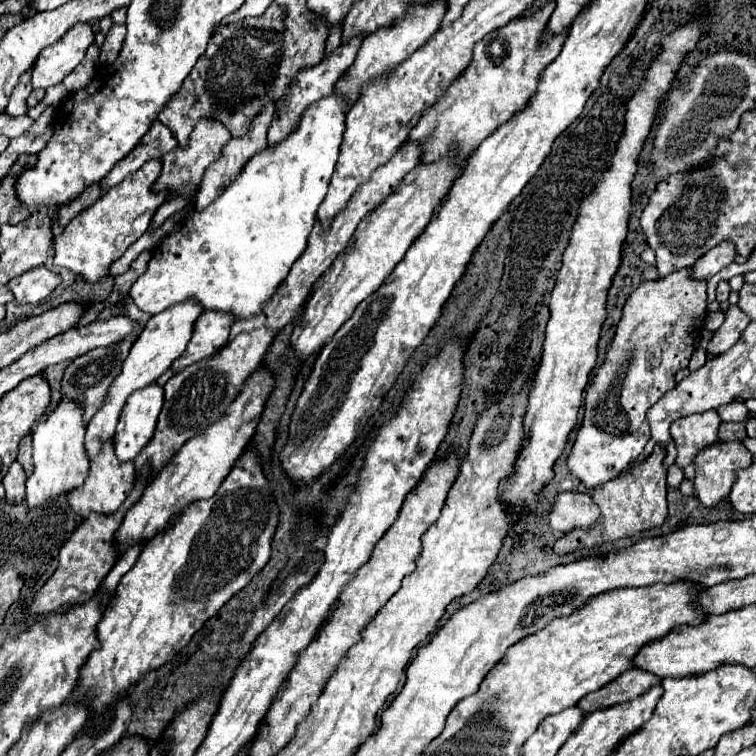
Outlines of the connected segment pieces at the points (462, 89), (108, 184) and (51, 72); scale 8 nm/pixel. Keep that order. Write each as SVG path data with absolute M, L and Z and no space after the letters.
M553 1L549 5L545 5L539 13L533 13L531 17L509 21L503 29L489 33L487 37L483 37L483 41L479 41L479 45L475 45L475 61L471 61L471 69L467 69L467 73L463 73L463 77L459 77L459 81L455 81L455 85L451 85L451 89L447 91L447 97L441 97L431 109L427 109L427 113L423 113L423 117L419 119L419 125L415 125L415 129L411 129L411 133L405 141L405 143L419 145L421 163L441 161L443 157L447 157L453 143L459 149L457 157L463 157L463 159L469 157L477 149L477 145L481 145L483 139L487 139L491 133L495 133L495 129L501 123L507 123L513 115L521 113L529 105L531 95L535 95L535 91L537 91L539 73L559 55L563 37L567 37L567 33L561 33L557 37L545 39L539 45L541 33L545 29L551 13L553 13Z
M155 121L155 125L151 125L151 129L147 131L147 137L139 141L137 149L133 149L131 155L123 157L123 161L119 161L119 165L115 165L115 169L111 169L111 173L99 183L101 193L107 193L111 187L119 185L127 175L135 173L149 159L155 159L155 157L161 159L165 153L173 151L175 147L177 147L175 137L171 137L169 129L161 121Z
M79 23L69 29L57 43L43 49L31 67L33 87L57 85L69 75L83 59L87 47L93 43L93 29L89 23Z

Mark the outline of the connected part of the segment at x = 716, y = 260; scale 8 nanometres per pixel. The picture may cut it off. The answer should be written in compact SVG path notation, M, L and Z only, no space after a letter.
M723 241L715 249L709 249L695 265L693 265L693 275L697 279L709 279L711 275L719 273L723 267L733 263L737 257L735 243L733 241Z

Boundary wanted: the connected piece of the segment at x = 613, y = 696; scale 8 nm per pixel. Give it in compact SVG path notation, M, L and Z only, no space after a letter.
M631 667L631 669L623 671L615 681L607 683L603 689L583 697L583 701L579 701L579 705L583 705L587 709L587 713L591 713L591 711L597 711L603 707L625 703L625 701L631 701L631 699L643 695L659 681L661 679L657 675L643 671L639 667Z

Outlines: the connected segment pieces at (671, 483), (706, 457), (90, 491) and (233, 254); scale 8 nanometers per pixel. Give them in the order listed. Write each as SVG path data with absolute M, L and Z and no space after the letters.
M673 465L669 469L669 473L667 473L667 489L671 489L671 491L673 489L679 489L681 481L683 481L683 471L677 465Z
M717 441L699 451L695 459L695 497L705 507L721 503L733 483L735 469L745 469L753 463L751 451L741 441Z
M107 441L107 445L103 445L103 453L99 453L99 457L95 457L95 461L91 461L91 469L89 469L87 481L83 483L83 489L75 489L75 493L69 493L67 501L69 501L71 511L81 521L85 521L91 515L91 511L109 515L109 513L115 513L121 507L121 503L127 499L127 493L131 493L133 483L135 483L135 467L123 465L115 457L113 443Z
M335 95L311 105L287 141L257 153L213 205L201 213L193 211L193 215L177 233L159 243L159 247L153 251L147 271L133 283L129 291L137 307L149 315L157 315L177 303L197 301L203 311L229 313L235 317L235 321L245 321L263 313L263 305L285 281L291 265L307 247L307 239L315 225L317 207L327 195L327 185L339 157L343 131L345 113L339 109Z

